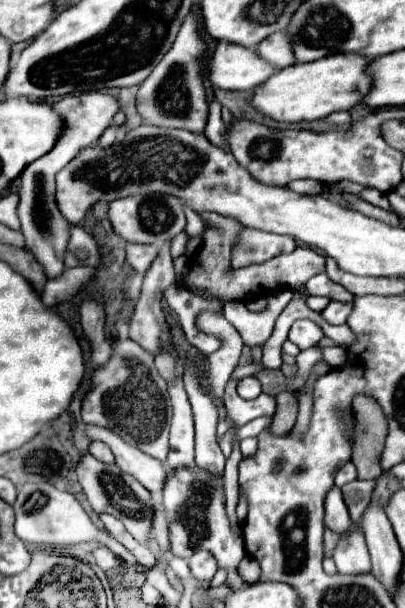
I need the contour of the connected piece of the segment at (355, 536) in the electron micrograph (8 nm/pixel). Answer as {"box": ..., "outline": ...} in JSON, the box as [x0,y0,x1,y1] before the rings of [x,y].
{"box":[332,531,370,575],"outline":[[[348,531],[340,537],[334,555],[332,555],[336,569],[340,573],[348,575],[358,575],[358,573],[368,573],[370,571],[370,553],[364,541],[362,531]]]}

